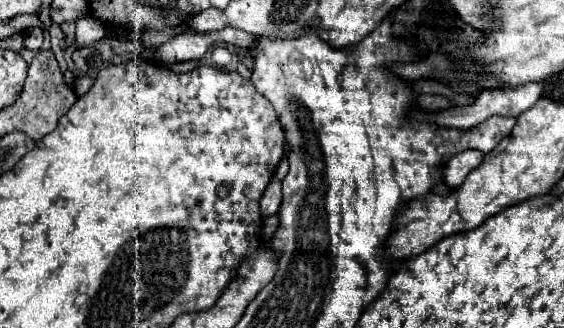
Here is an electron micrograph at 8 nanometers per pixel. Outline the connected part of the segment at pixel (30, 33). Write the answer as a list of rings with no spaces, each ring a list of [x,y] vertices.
[[[38,27],[28,28],[24,34],[24,47],[39,51],[43,48],[44,33]]]

